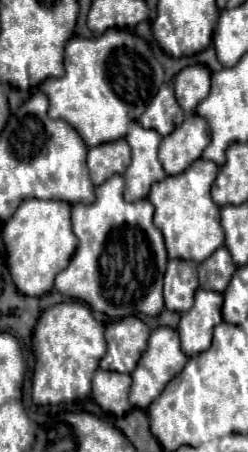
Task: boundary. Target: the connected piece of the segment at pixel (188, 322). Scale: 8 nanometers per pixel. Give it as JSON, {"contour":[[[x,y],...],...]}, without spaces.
{"contour":[[[198,289],[192,309],[182,313],[176,327],[182,351],[188,357],[206,351],[212,343],[212,331],[218,323],[222,323],[222,293]]]}

